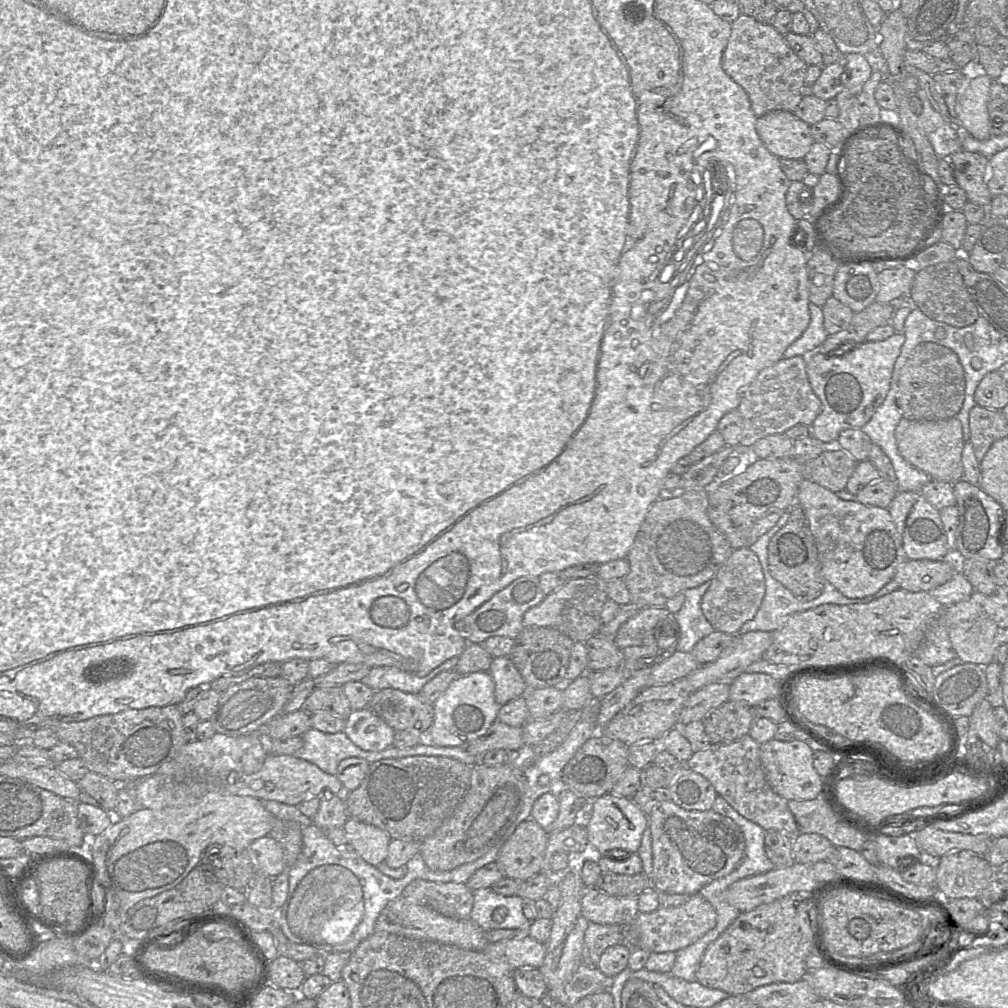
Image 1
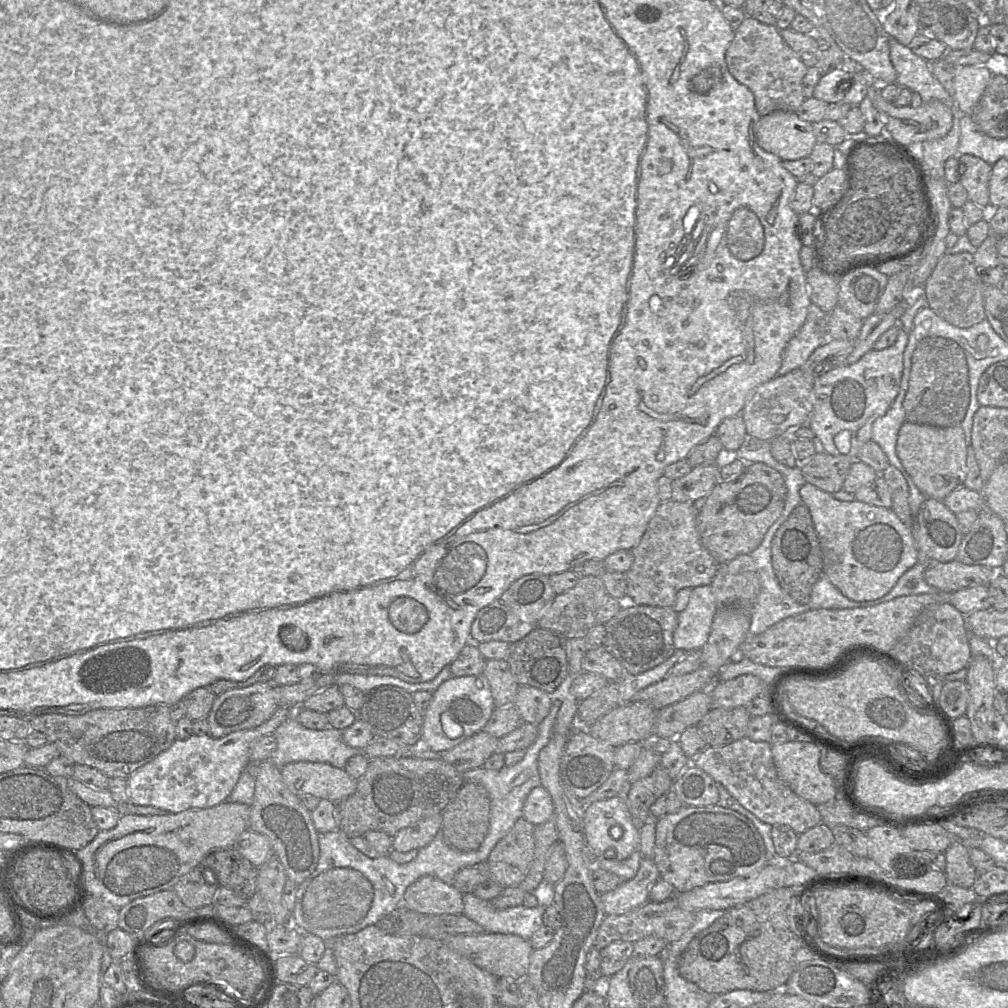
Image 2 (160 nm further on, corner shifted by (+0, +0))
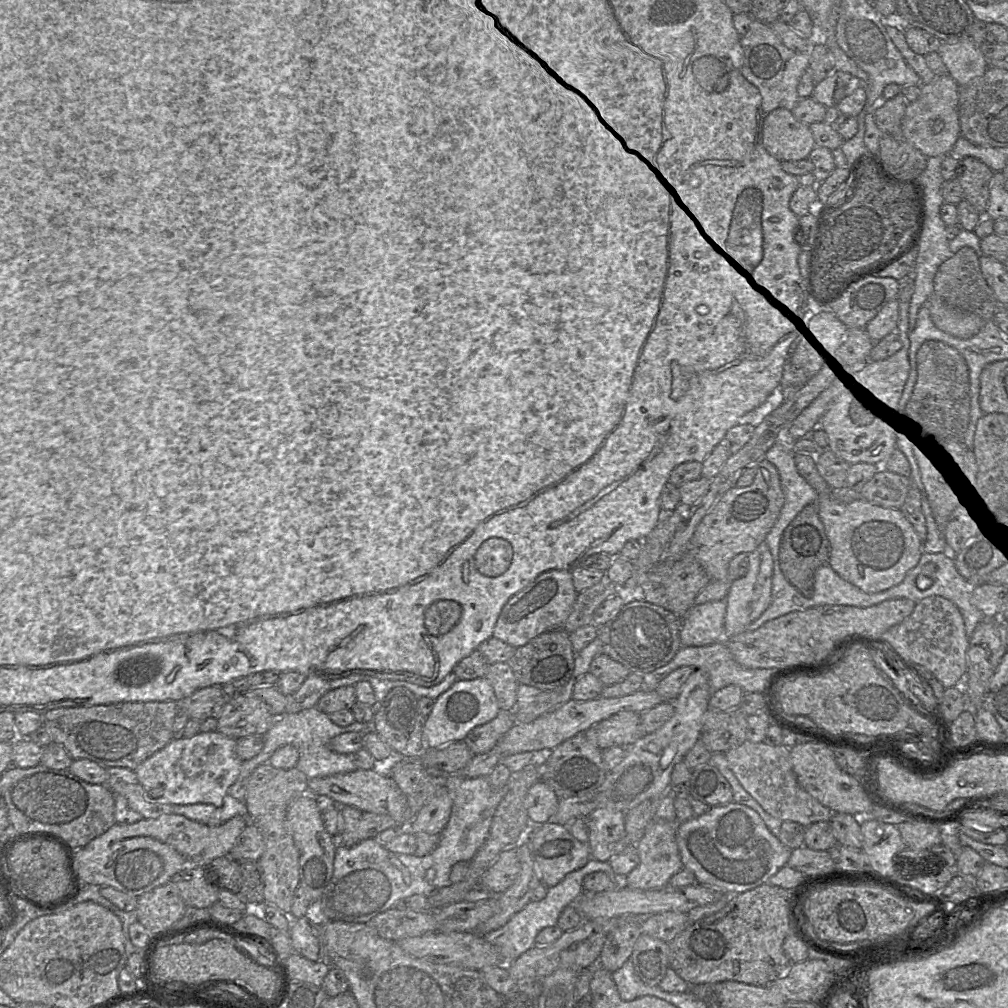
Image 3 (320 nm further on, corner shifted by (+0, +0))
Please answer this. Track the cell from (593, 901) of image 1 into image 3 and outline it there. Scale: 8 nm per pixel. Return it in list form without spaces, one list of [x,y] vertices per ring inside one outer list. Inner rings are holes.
[[[654,818],[646,827],[644,835],[635,845],[638,865],[622,879],[622,884],[633,889],[650,890],[666,886],[673,875],[683,869],[679,848],[676,841],[678,821]]]

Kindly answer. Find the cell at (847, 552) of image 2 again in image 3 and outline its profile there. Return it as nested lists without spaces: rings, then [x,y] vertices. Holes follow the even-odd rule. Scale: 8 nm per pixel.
[[[820,493],[816,506],[830,543],[827,564],[846,582],[866,594],[882,593],[899,585],[919,562],[922,542],[900,509],[881,509],[857,499],[851,503],[837,502],[830,493]]]

